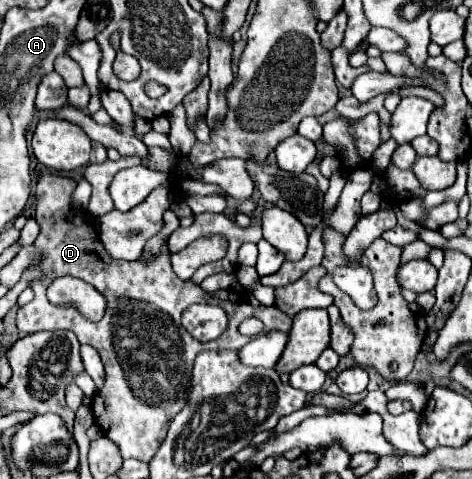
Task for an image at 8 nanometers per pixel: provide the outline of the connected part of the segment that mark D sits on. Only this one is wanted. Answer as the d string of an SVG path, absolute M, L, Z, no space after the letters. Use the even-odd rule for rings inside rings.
M42 175L36 183L36 221L40 225L40 235L34 241L38 255L38 263L32 263L30 269L38 269L42 273L40 279L34 279L28 287L34 291L34 299L24 305L22 309L18 309L18 329L22 333L36 333L36 331L46 331L46 329L70 329L76 333L80 343L92 345L104 363L106 369L106 383L104 387L96 393L94 403L92 403L92 411L94 411L94 421L100 425L100 429L120 447L120 453L124 459L140 459L140 461L150 461L152 455L156 453L156 447L160 447L160 443L164 441L164 435L168 433L168 427L172 423L172 419L176 417L176 413L182 411L182 407L186 405L186 397L190 391L190 383L192 383L192 363L196 359L196 355L200 351L224 351L224 349L242 349L250 337L244 337L238 333L238 327L246 317L258 317L264 323L264 329L268 331L284 331L288 333L292 327L292 319L288 315L284 315L278 307L246 307L246 301L240 293L236 291L228 291L228 289L218 289L214 293L206 293L202 287L190 283L190 281L182 281L176 277L176 273L172 271L170 265L170 251L168 251L168 243L164 241L160 253L150 255L148 259L144 259L144 255L140 255L140 259L136 261L124 261L124 259L110 259L108 251L104 247L100 247L100 237L96 227L92 225L92 219L88 213L84 211L76 211L72 205L72 193L76 189L76 181L70 177L62 177L62 175ZM60 275L70 275L70 277L78 277L86 283L90 283L92 287L96 287L96 291L100 295L106 297L106 313L98 323L92 323L88 319L84 319L74 307L56 307L46 299L46 287L50 285L52 279L60 277ZM192 303L210 303L210 305L222 305L224 311L228 311L228 329L224 331L224 335L212 343L200 343L196 339L192 339L192 335L180 325L180 315L182 311L192 305Z

